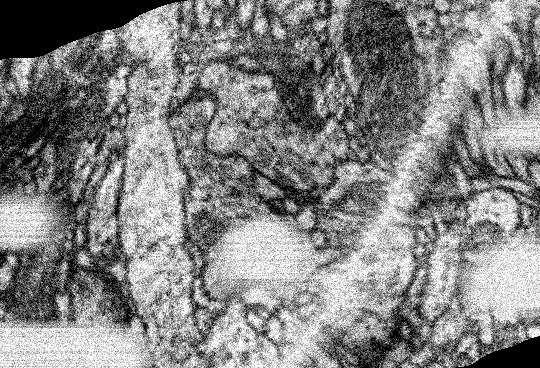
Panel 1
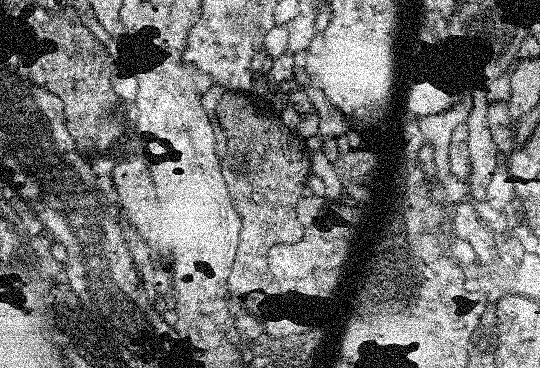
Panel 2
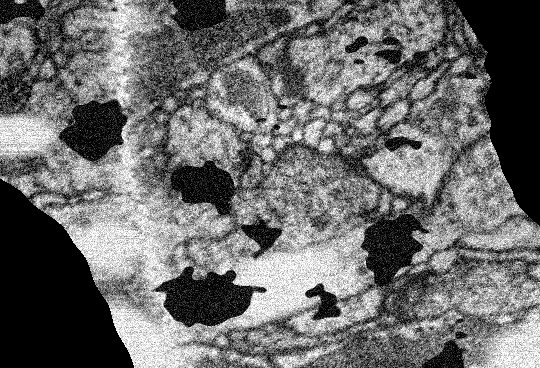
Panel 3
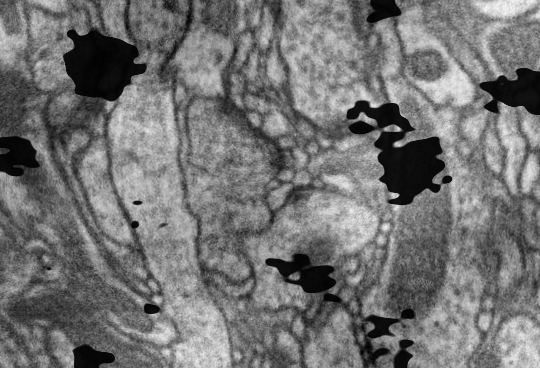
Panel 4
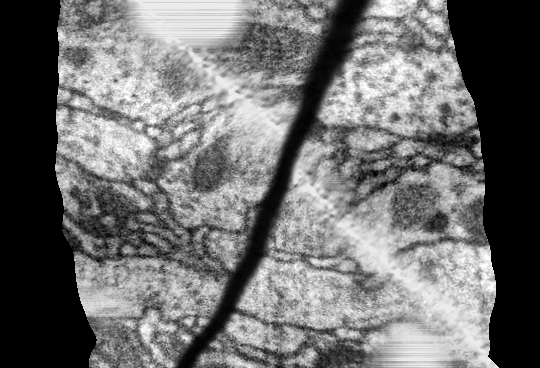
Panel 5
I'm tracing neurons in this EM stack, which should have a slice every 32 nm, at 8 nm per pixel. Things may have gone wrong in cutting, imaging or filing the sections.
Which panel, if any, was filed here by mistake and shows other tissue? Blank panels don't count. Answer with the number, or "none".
none

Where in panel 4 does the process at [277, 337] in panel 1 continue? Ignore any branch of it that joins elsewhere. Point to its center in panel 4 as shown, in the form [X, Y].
[247, 42]

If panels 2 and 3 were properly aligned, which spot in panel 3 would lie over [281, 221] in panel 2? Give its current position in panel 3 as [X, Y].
[257, 206]

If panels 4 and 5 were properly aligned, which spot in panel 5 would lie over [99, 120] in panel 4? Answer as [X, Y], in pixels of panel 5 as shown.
[325, 337]

